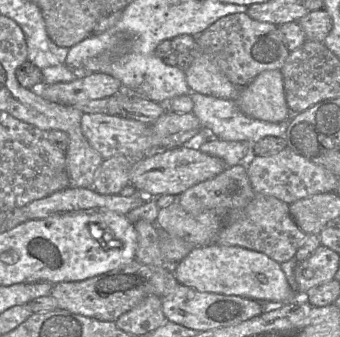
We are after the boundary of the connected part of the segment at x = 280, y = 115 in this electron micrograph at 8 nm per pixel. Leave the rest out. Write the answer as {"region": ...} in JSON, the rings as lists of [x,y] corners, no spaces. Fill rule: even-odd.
{"region":[[[280,70],[260,73],[240,88],[235,102],[245,115],[262,121],[280,123],[290,120],[292,115],[286,102]]]}

